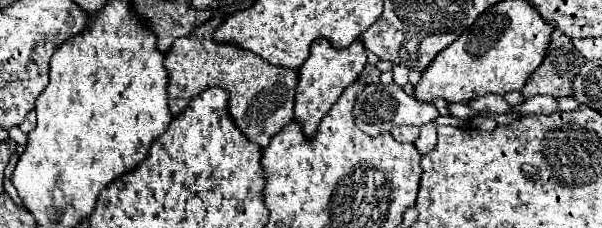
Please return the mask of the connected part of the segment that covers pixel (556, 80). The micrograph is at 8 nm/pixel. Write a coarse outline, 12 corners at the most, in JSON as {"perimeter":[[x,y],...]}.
{"perimeter":[[555,31],[523,97],[569,97],[585,59]]}

